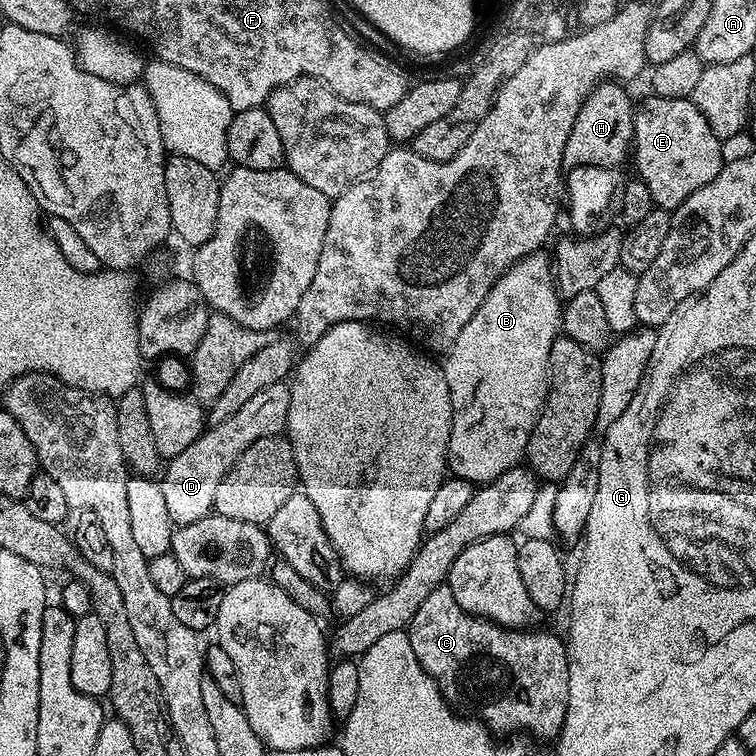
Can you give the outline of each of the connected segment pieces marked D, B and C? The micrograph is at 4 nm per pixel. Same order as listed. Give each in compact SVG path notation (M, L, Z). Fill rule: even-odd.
M281 382L254 394L238 414L226 418L226 422L209 427L200 433L192 444L186 446L177 456L169 459L164 480L159 481L166 510L173 525L181 526L209 515L213 511L214 494L218 482L232 469L232 463L258 438L275 436L285 427L288 407L292 404L292 393L287 383Z
M537 250L501 271L474 318L466 322L462 334L447 349L448 361L443 361L442 367L452 403L452 429L446 464L457 480L487 482L524 460L528 435L548 394L550 350L562 332L562 297L554 283L549 257L547 260L544 254Z
M447 583L437 586L423 600L406 631L410 646L414 646L414 658L418 658L422 670L434 678L449 704L457 709L465 708L460 709L465 713L475 714L496 734L529 732L548 742L555 741L560 735L570 698L568 645L561 637L559 640L552 632L503 628L501 624L493 624L490 620L473 616L471 612L464 612L462 606L458 606L458 598L454 598L454 590Z

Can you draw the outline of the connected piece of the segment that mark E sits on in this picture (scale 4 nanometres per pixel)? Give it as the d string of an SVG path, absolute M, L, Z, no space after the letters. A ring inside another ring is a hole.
M651 98L644 104L644 109L634 116L634 158L636 154L635 175L650 190L655 207L674 210L694 190L706 186L706 182L714 182L726 163L726 155L720 149L722 140L711 129L706 114L690 98Z

